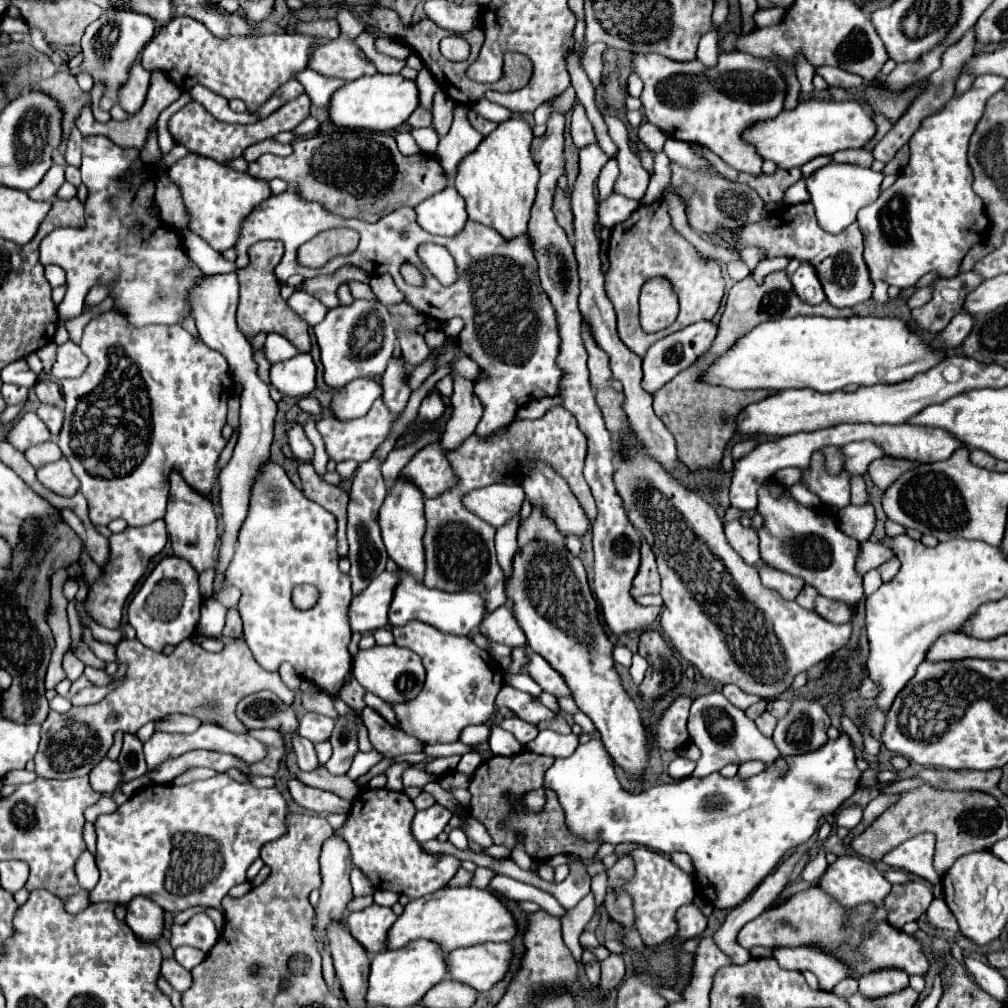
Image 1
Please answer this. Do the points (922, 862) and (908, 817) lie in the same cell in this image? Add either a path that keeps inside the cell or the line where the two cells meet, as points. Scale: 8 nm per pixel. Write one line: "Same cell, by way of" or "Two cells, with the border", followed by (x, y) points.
Two cells, with the border (882, 860), (886, 853), (893, 851), (898, 845), (907, 842), (908, 839), (913, 839), (916, 835), (928, 832), (935, 835), (933, 864), (941, 876)

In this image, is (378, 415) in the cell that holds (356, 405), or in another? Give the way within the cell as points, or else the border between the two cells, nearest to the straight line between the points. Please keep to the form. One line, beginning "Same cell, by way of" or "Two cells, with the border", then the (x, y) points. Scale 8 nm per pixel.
Two cells, with the border (333, 418), (347, 421), (363, 417), (370, 411), (373, 404), (381, 398)

